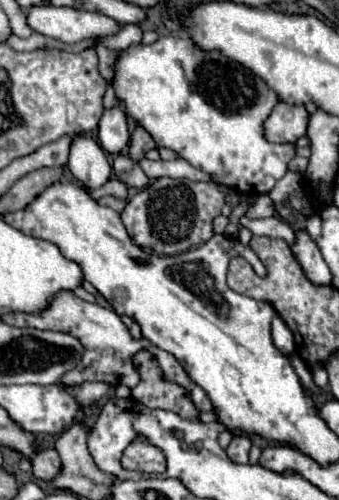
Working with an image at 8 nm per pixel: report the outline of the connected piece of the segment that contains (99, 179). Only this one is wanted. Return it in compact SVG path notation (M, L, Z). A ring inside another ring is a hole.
M78 136L70 148L68 168L72 176L82 182L84 188L96 190L110 180L112 168L98 142L86 136Z

